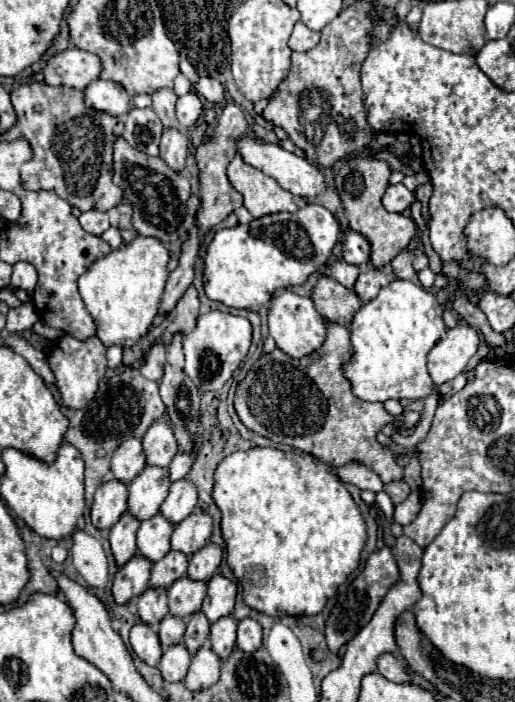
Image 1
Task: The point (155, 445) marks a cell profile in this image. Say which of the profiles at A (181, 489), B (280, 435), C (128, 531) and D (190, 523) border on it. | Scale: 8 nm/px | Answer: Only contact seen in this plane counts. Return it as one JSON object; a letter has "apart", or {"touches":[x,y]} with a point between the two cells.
{"A":"apart","B":"apart","C":"apart","D":"apart"}

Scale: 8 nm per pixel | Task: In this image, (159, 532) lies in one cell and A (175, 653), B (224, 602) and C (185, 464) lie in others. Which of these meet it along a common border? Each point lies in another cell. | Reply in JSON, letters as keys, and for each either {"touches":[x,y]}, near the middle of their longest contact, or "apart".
{"A":"apart","B":"apart","C":"apart"}

